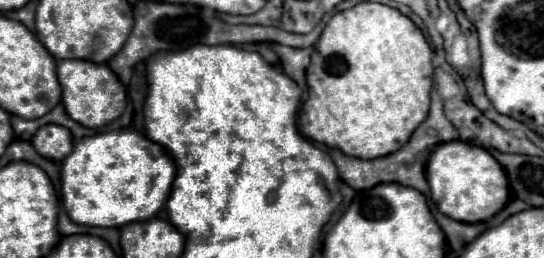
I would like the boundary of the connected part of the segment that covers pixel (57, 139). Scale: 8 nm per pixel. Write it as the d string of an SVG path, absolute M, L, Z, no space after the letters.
M44 125L32 137L34 149L52 161L62 161L72 149L72 133L62 125Z

